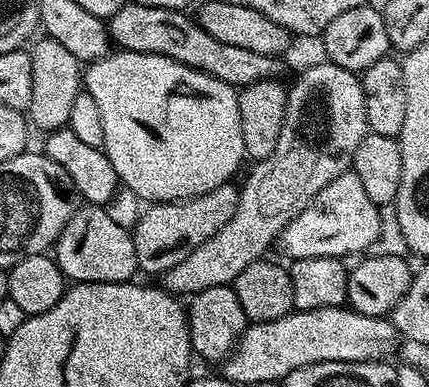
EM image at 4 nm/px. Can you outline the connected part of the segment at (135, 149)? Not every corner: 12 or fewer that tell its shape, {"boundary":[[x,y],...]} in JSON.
{"boundary":[[169,57],[83,70],[105,155],[144,203],[246,161],[237,90]]}

